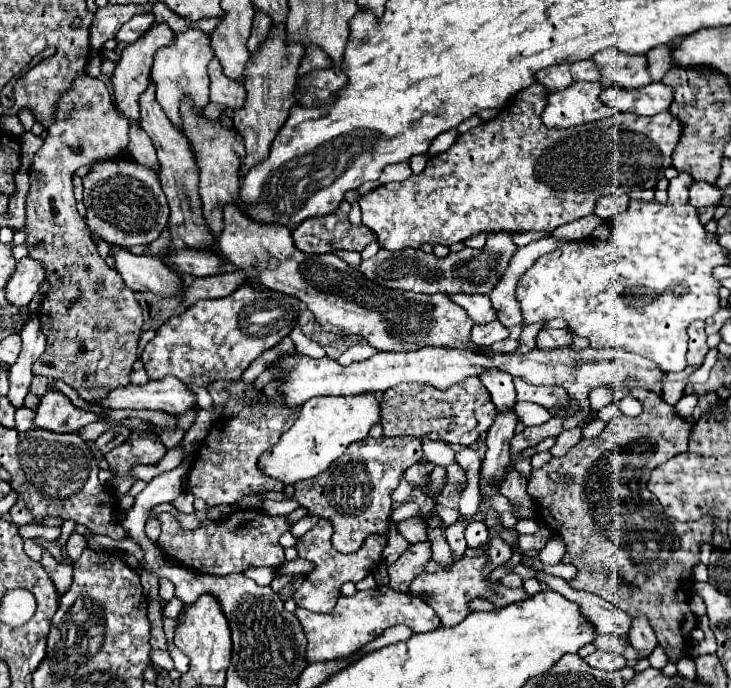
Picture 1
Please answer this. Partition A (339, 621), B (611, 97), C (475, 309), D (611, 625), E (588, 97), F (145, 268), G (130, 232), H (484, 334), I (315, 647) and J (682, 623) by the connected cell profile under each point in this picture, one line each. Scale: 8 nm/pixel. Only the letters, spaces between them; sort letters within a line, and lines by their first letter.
A I
B
C
D
E
F
G
H
J

